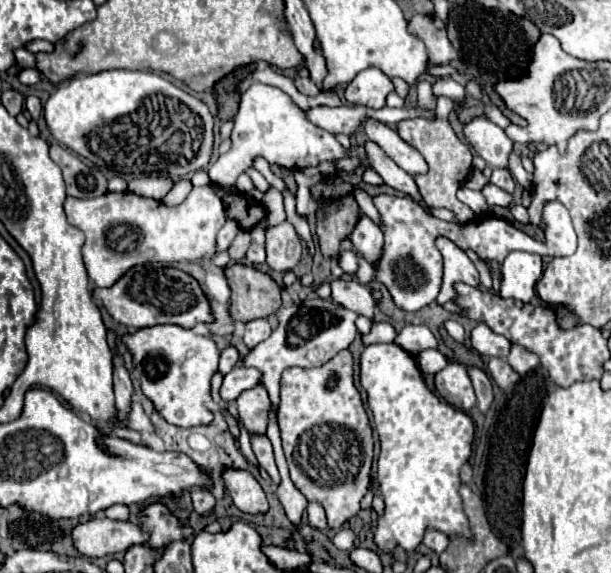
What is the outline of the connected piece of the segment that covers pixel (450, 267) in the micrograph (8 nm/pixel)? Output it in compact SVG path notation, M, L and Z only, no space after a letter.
M438 236L436 246L444 256L444 282L442 282L442 290L438 294L438 304L442 306L456 296L456 290L454 290L456 282L478 286L480 280L478 280L478 270L476 270L474 262L450 238Z

